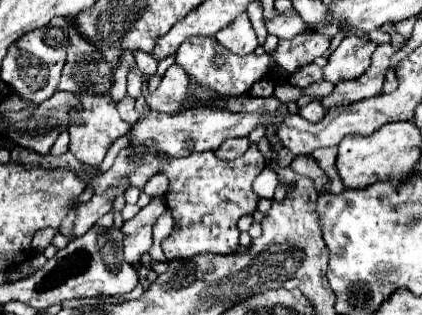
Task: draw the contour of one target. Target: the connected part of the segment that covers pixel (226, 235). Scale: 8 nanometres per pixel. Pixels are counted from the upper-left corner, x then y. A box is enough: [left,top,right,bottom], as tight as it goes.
[93,143,265,261]

